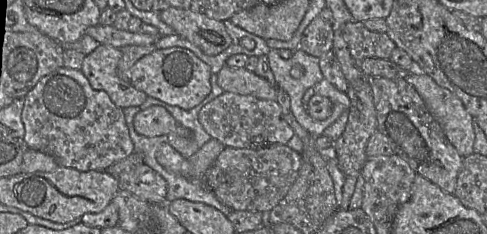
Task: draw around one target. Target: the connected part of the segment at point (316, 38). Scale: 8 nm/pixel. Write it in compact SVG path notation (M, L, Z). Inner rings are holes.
M318 16L305 29L299 47L309 55L320 58L332 50L333 39L334 25Z

